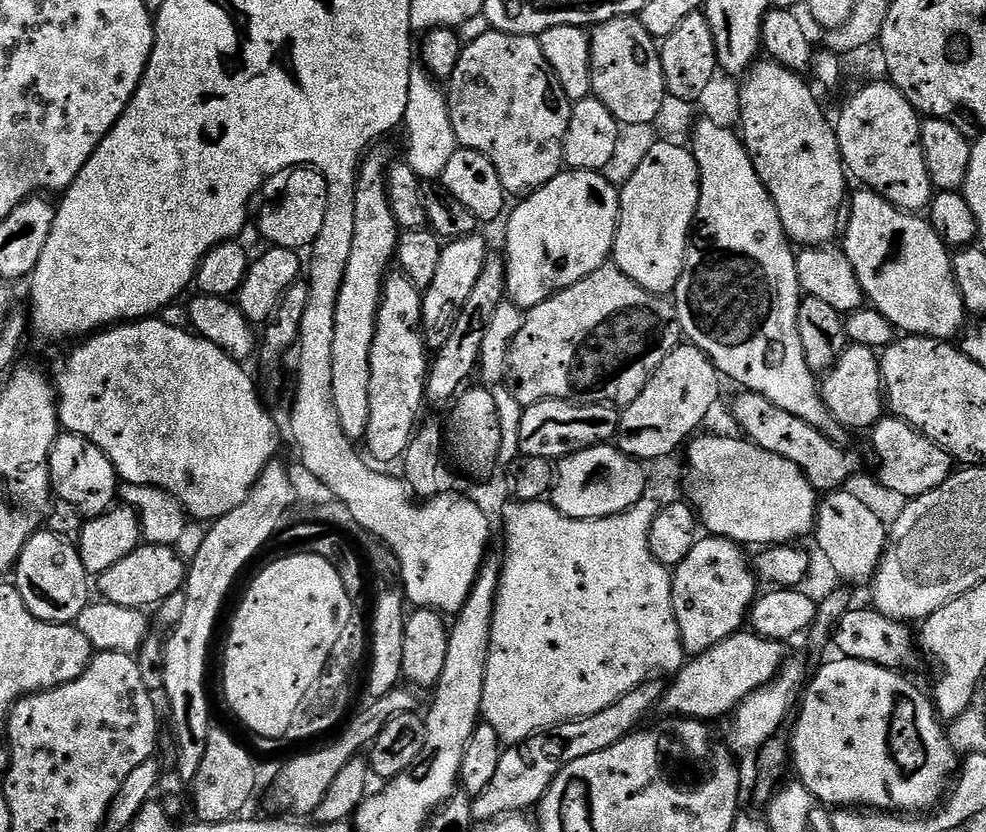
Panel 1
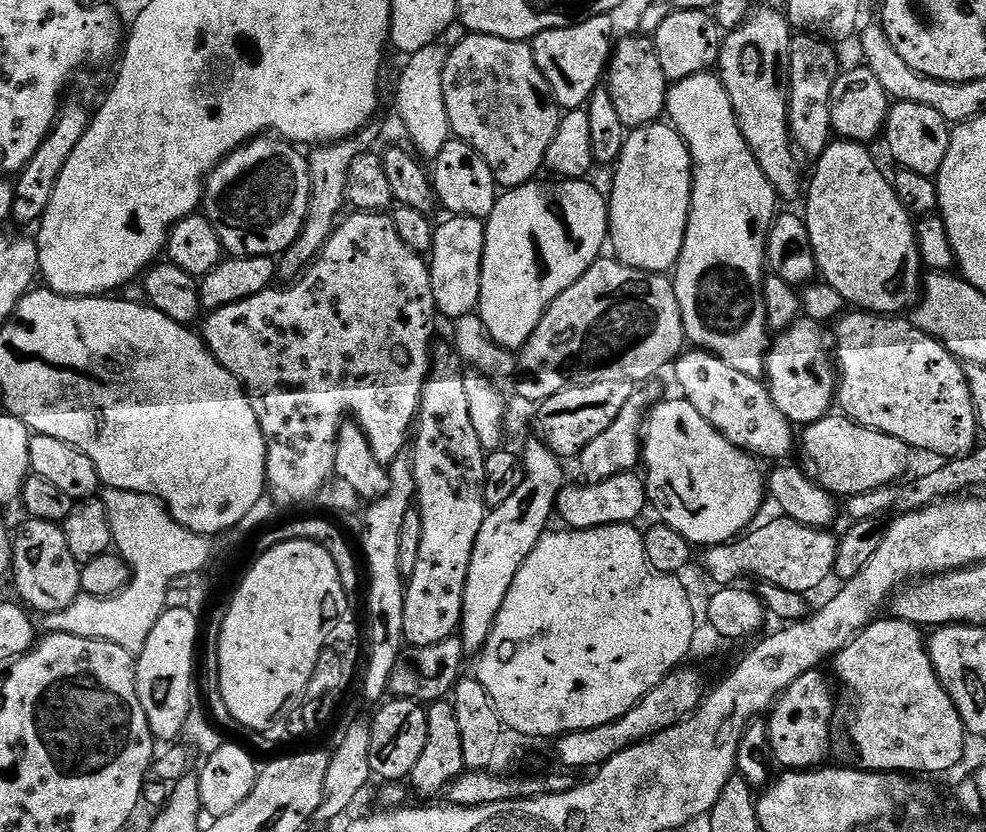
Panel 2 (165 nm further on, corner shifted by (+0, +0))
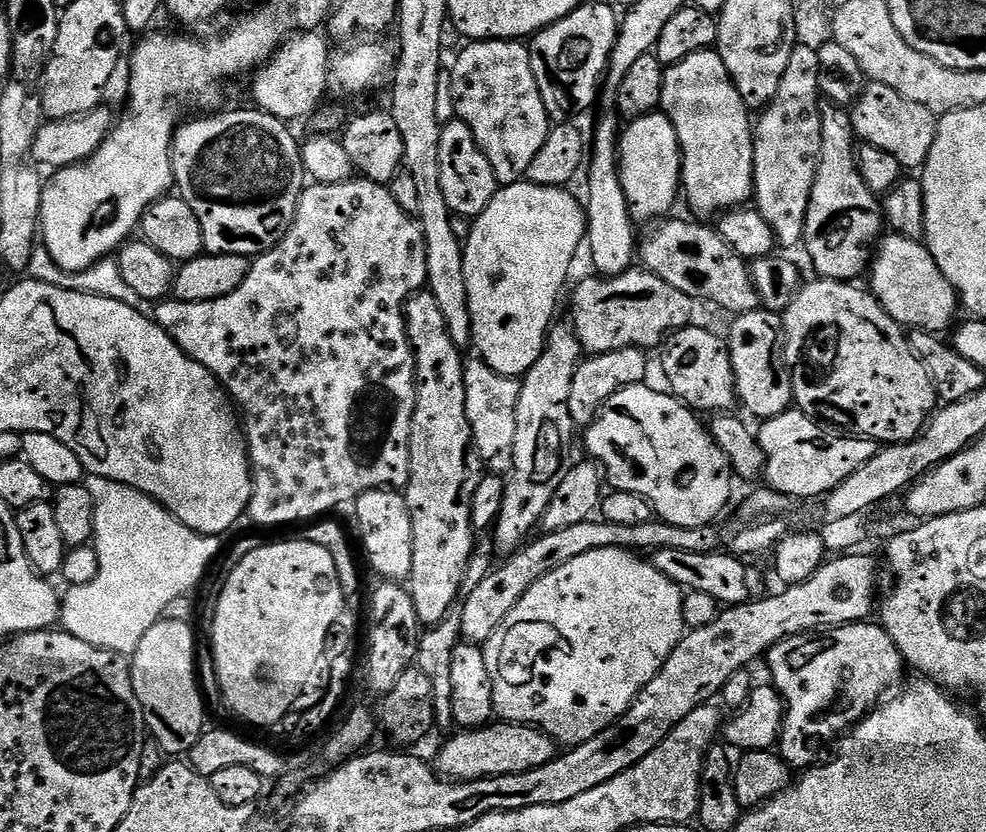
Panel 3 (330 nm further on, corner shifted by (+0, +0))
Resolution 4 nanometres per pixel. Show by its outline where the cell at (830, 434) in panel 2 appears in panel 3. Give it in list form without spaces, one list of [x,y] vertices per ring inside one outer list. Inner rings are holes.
[[[799,410],[786,411],[780,416],[763,421],[759,427],[758,439],[764,451],[763,479],[766,481],[767,487],[797,498],[827,496],[842,482],[846,482],[846,478],[850,478],[850,474],[854,474],[854,470],[858,470],[858,466],[866,466],[866,462],[870,462],[870,458],[874,458],[874,454],[878,450],[877,441],[866,440],[851,434],[837,434],[825,427],[823,423],[811,420],[806,413]]]

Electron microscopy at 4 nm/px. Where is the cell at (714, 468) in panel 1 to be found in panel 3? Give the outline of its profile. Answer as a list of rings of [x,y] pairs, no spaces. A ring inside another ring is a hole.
[[[647,383],[631,384],[604,403],[593,424],[583,429],[584,448],[588,451],[585,453],[600,465],[607,483],[615,491],[633,492],[646,498],[659,519],[683,528],[711,525],[715,521],[712,519],[727,506],[732,496],[732,463],[722,454],[718,442],[714,442],[711,431],[697,413],[667,391],[648,387]]]

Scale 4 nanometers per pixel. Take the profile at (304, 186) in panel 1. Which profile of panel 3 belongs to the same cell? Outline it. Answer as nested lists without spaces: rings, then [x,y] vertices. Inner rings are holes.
[[[255,107],[240,108],[237,112],[219,112],[205,115],[208,116],[205,120],[192,120],[189,124],[184,122],[177,127],[176,134],[172,137],[172,179],[180,199],[186,202],[186,206],[190,206],[190,210],[194,210],[194,218],[198,218],[198,226],[202,226],[204,252],[207,255],[238,254],[255,258],[261,256],[263,252],[270,251],[288,233],[296,217],[298,202],[306,187],[306,177],[300,157],[301,141],[292,137],[292,132],[288,129],[291,127],[285,121],[279,120],[277,116],[271,116],[269,112],[261,112]]]

